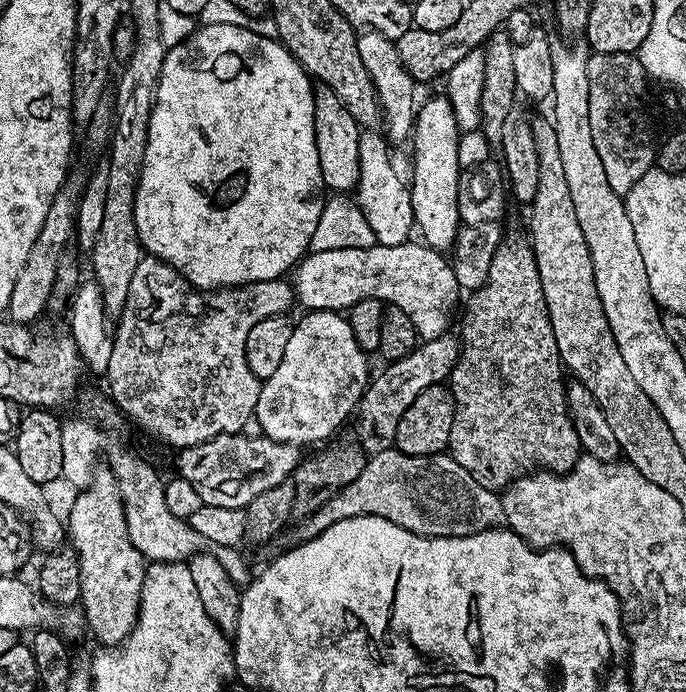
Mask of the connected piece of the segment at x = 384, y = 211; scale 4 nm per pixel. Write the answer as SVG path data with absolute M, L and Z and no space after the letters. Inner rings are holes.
M364 130L358 142L358 180L354 189L354 199L359 204L370 230L374 230L376 243L382 246L398 246L409 243L408 236L414 232L414 221L409 189L400 181L396 168L392 165L392 156L388 153L390 144L379 131Z

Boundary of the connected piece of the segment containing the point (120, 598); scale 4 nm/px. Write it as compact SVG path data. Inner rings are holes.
M97 467L88 487L79 489L75 496L68 520L66 516L66 536L80 563L79 603L87 629L101 640L100 644L120 646L139 618L146 559L130 542L122 494L109 467Z

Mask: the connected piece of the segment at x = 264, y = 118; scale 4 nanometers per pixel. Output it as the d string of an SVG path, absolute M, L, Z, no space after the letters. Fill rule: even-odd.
M203 25L197 27L190 38L165 51L162 74L156 87L156 101L150 114L146 154L140 167L140 184L136 187L134 198L134 226L138 230L141 249L147 255L164 261L189 280L193 288L201 290L236 288L250 282L278 280L305 259L325 199L326 189L318 166L318 146L314 138L314 81L279 39L271 40L242 26Z

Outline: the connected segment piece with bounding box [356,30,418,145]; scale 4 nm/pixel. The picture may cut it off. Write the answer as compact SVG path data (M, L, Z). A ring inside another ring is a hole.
M364 30L357 35L356 41L358 55L362 57L362 66L366 66L366 74L370 74L370 82L374 82L374 90L378 94L382 128L387 139L393 145L402 143L404 139L407 141L413 135L413 124L418 111L417 81L413 80L406 66L402 66L402 58L398 58L395 40L371 30Z

